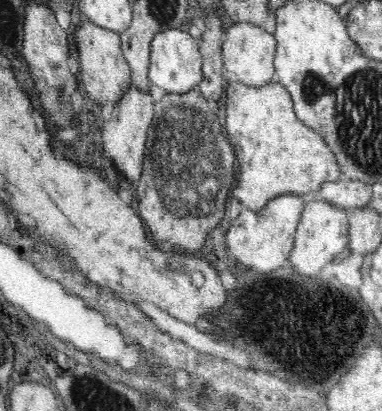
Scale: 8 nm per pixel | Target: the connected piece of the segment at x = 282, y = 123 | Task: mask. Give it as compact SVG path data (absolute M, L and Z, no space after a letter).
M237 81L226 92L224 130L238 164L232 192L243 208L259 212L269 200L283 194L318 198L323 182L335 182L342 176L333 151L320 134L297 118L291 95L282 84L269 82L255 88Z

